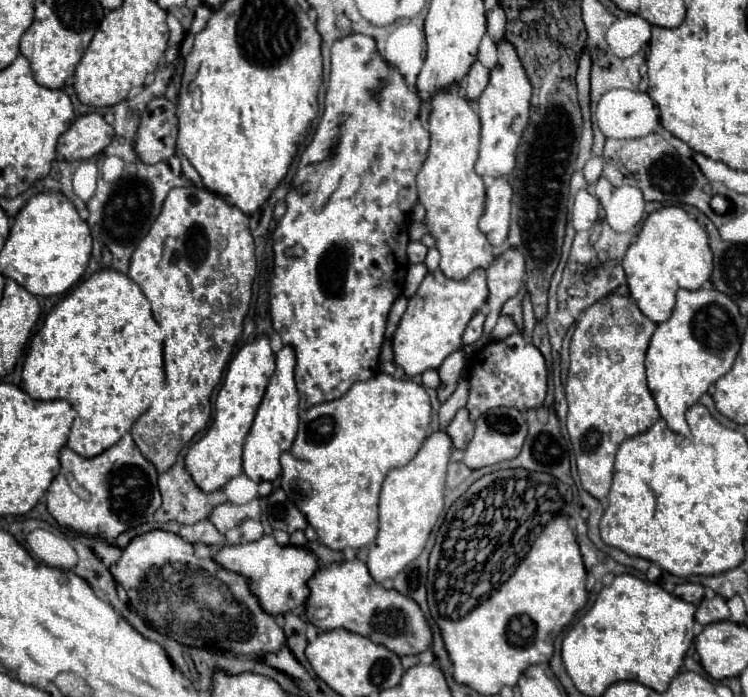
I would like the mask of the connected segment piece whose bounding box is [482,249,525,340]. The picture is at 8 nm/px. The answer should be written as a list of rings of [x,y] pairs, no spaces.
[[[509,249],[505,255],[495,257],[491,267],[487,269],[487,287],[489,287],[489,313],[483,327],[483,337],[490,340],[491,331],[501,315],[501,307],[507,299],[517,295],[523,285],[525,275],[525,261],[517,249]]]

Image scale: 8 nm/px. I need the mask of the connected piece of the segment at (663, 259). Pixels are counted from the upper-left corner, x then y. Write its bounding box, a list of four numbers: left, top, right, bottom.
[621,207,713,323]

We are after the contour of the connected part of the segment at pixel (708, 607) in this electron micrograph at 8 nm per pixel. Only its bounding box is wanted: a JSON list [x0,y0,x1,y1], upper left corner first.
[695,595,731,625]

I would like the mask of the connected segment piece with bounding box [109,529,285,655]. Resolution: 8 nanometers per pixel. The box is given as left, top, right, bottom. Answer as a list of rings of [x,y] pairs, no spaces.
[[[149,531],[137,535],[123,549],[121,559],[109,567],[113,579],[123,585],[131,607],[157,633],[181,645],[209,651],[229,651],[235,655],[263,655],[279,651],[285,633],[275,617],[267,615],[247,587],[247,579],[227,571],[213,559],[193,555],[193,545],[169,531]]]

